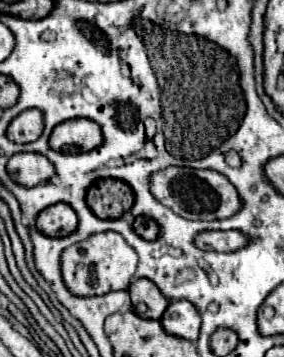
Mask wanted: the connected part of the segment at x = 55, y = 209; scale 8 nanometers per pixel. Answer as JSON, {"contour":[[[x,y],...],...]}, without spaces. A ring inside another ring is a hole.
{"contour":[[[53,204],[37,216],[37,230],[45,236],[69,236],[75,228],[77,214],[69,204]]]}

